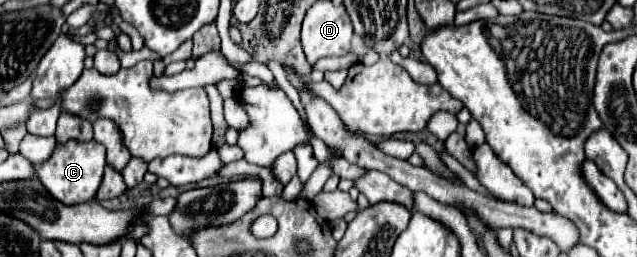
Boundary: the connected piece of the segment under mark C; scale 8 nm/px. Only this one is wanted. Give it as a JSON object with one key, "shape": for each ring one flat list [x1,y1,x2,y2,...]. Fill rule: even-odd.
{"shape":[[70,140,70,144,56,144,52,156,36,166,36,174,44,188,64,204,80,204,90,202,96,196,96,190,102,182,106,166,106,148,96,140,88,140,86,144,78,144,78,140]]}

